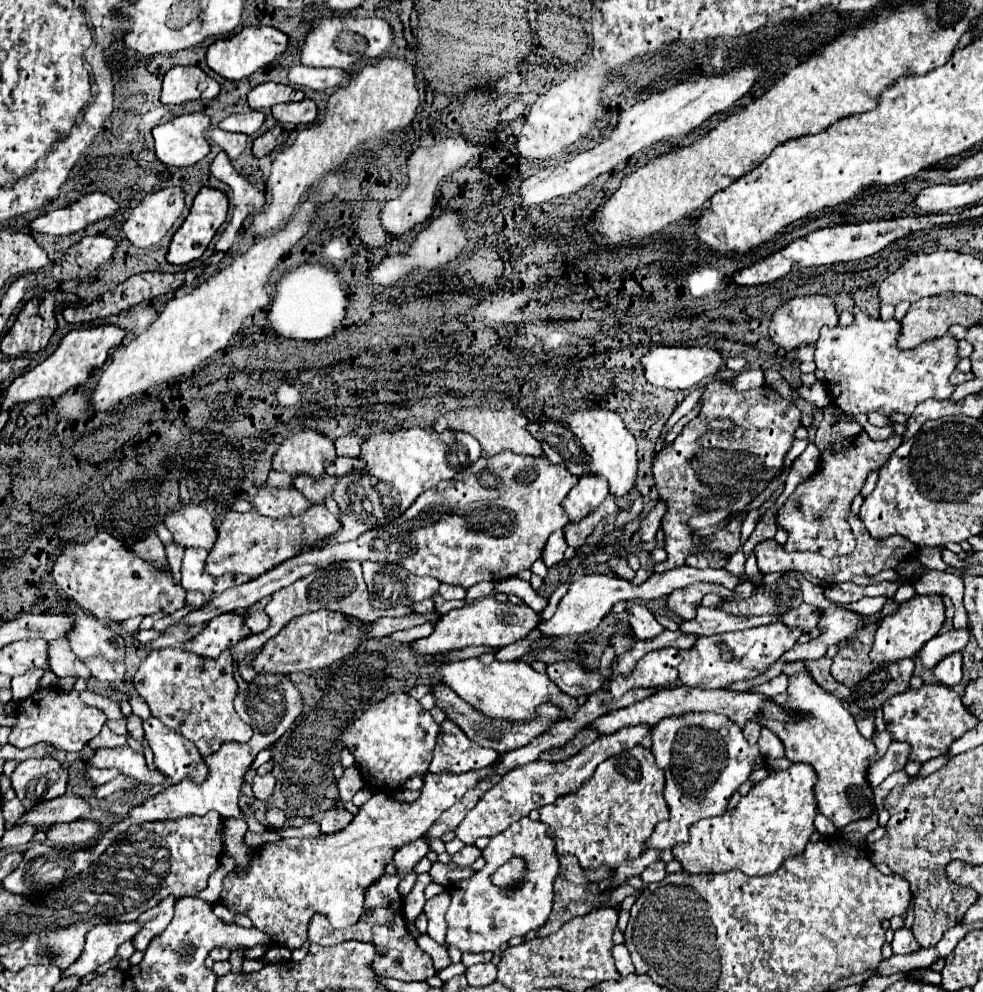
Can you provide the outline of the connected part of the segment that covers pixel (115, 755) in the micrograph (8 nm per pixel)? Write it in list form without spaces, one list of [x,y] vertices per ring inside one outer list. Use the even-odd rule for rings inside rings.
[[[115,747],[115,749],[97,749],[91,757],[91,767],[115,767],[123,775],[131,775],[139,781],[139,785],[159,785],[159,771],[149,771],[145,765],[145,757],[135,753],[131,747]]]

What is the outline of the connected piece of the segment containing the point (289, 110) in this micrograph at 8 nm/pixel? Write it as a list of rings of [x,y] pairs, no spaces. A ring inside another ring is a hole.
[[[303,99],[299,103],[281,103],[273,107],[273,117],[281,123],[309,125],[317,121],[317,105],[311,99]]]

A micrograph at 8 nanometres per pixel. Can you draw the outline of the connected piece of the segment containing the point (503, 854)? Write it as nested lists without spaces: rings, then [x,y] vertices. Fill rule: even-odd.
[[[523,817],[509,825],[503,833],[491,837],[491,843],[483,851],[485,867],[469,879],[455,881],[449,887],[451,905],[445,915],[447,921],[447,945],[457,947],[463,953],[485,953],[505,949],[511,937],[523,937],[529,931],[539,929],[547,921],[553,905],[553,881],[559,873],[559,859],[551,837],[547,835],[547,825],[541,821],[531,821]],[[513,855],[527,861],[527,875],[523,883],[513,891],[501,891],[491,883],[491,873],[507,863]]]

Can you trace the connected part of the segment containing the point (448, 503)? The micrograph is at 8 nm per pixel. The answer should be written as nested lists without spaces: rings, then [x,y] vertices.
[[[511,451],[495,457],[483,455],[465,469],[461,479],[429,489],[407,509],[407,513],[393,519],[389,525],[373,527],[355,541],[307,549],[257,579],[223,591],[215,601],[193,609],[179,623],[205,625],[215,615],[247,609],[255,601],[295,583],[295,579],[325,569],[335,561],[395,563],[415,575],[429,575],[447,585],[461,581],[461,587],[465,589],[473,587],[465,585],[465,581],[475,581],[477,585],[481,581],[497,583],[515,577],[541,557],[549,535],[569,523],[561,509],[561,501],[575,485],[577,477],[569,473],[565,465],[553,465],[543,457],[523,457]]]

